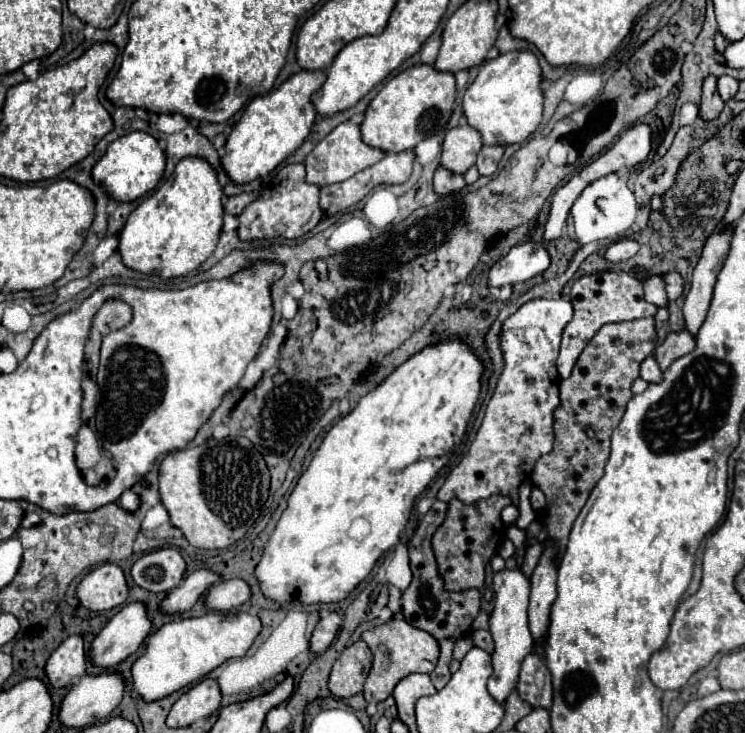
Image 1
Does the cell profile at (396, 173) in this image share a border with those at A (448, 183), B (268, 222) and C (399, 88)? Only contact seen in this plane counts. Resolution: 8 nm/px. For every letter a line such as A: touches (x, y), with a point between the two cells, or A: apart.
A: apart
B: touches (319, 202)
C: touches (399, 151)

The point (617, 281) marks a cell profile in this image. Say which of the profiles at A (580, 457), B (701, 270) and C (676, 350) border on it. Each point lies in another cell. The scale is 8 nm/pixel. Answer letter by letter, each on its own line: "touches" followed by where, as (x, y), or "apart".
A: touches (594, 335)
B: apart
C: apart

